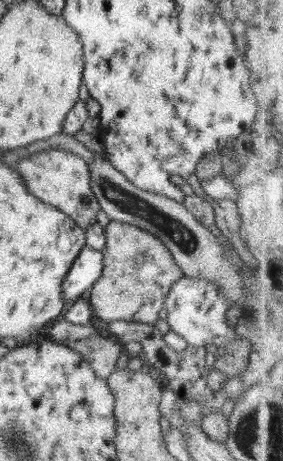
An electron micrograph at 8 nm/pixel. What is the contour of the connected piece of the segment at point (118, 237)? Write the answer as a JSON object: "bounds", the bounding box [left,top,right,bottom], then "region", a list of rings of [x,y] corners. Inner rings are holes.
{"bounds":[90,220,185,324],"region":[[[111,220],[104,228],[104,237],[106,237],[106,244],[101,251],[103,253],[102,276],[98,278],[90,291],[90,305],[96,321],[101,324],[116,320],[155,324],[158,313],[164,307],[170,287],[185,273],[175,262],[168,247],[158,237],[144,229]]]}

